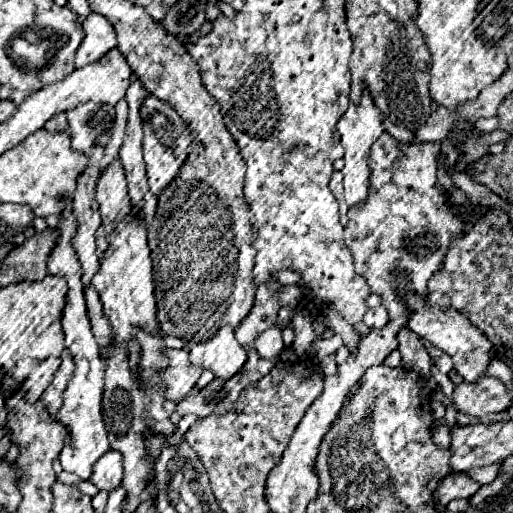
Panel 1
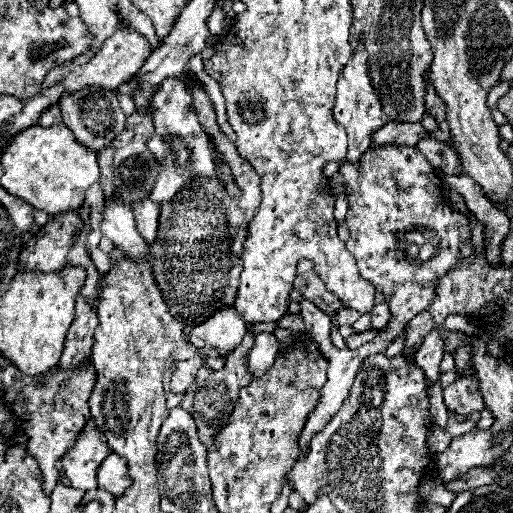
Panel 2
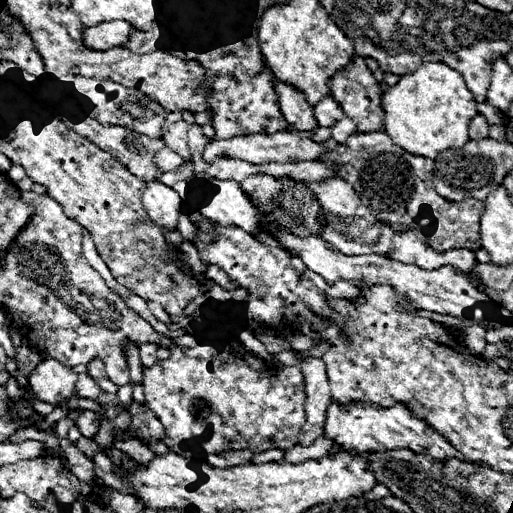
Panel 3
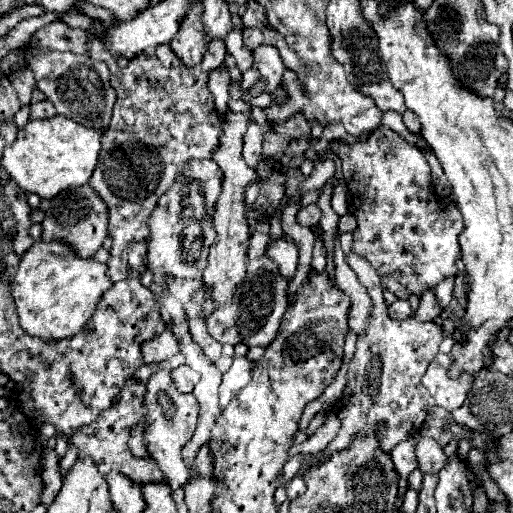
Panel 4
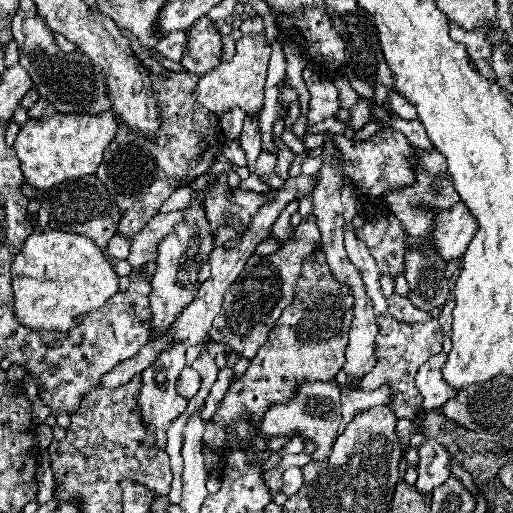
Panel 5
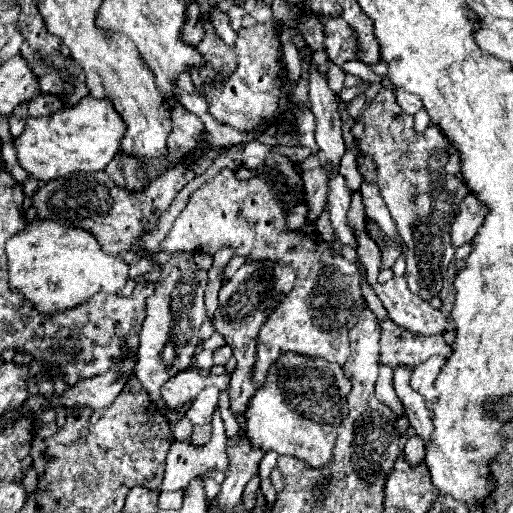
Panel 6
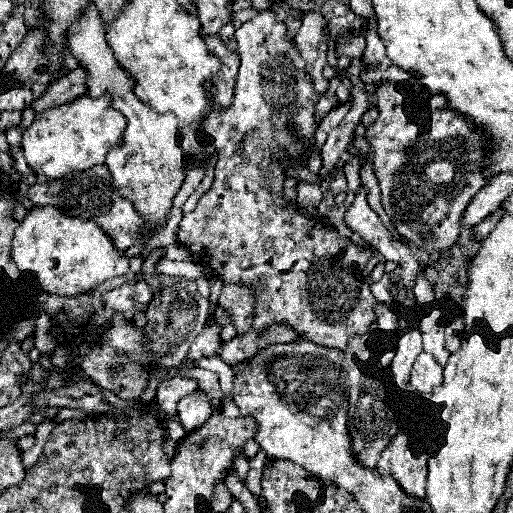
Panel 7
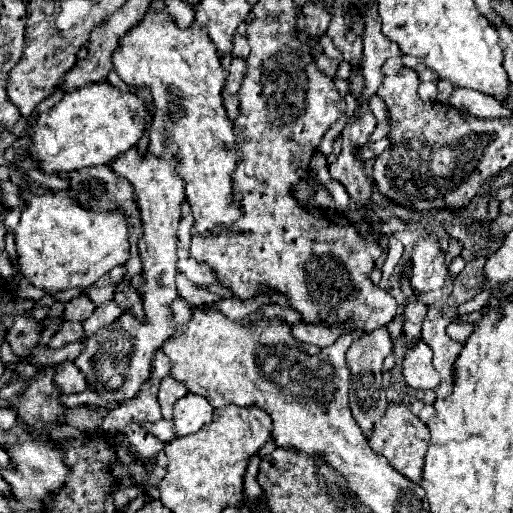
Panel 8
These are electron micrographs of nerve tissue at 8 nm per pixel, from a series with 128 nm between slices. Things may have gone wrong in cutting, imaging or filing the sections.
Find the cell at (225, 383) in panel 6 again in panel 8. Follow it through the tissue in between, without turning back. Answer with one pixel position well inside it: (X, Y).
(172, 392)

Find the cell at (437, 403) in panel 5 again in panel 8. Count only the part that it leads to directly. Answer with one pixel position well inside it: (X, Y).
(419, 371)

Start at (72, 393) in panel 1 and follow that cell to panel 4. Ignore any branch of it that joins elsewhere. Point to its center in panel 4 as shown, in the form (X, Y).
(84, 500)

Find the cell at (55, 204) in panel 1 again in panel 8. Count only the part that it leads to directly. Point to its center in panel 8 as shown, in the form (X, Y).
(94, 125)

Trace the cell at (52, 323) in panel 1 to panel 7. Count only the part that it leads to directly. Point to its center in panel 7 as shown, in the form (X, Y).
(65, 256)

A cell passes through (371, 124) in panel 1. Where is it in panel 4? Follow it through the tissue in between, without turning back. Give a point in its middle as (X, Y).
(354, 44)

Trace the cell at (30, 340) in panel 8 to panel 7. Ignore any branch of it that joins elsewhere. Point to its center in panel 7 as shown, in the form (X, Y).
(1, 385)

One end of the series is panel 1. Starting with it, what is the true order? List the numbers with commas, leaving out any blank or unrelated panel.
1, 2, 3, 4, 5, 6, 7, 8

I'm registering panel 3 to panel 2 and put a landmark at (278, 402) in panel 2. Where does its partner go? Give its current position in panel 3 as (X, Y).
(116, 214)

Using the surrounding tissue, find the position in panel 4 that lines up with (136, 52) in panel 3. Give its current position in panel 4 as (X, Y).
(123, 452)

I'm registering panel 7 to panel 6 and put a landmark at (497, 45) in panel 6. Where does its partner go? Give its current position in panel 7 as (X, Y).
(497, 45)

